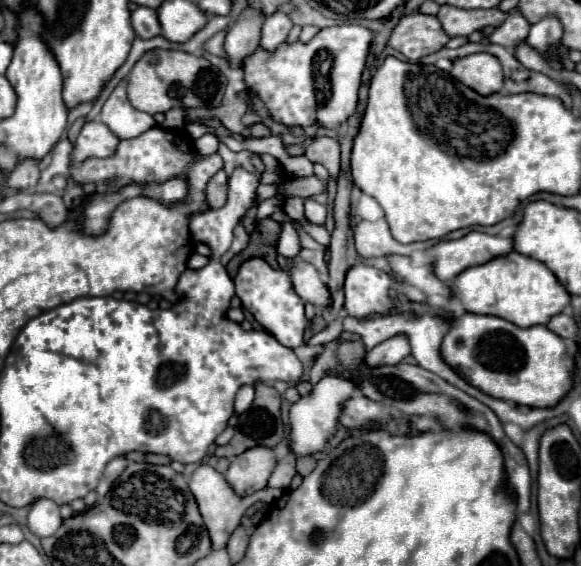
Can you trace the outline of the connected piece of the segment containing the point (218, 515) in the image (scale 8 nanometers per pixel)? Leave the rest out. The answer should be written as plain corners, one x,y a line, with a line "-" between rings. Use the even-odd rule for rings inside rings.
201,464
193,476
189,478
189,488
197,500
197,506
199,506
199,512
205,520
205,526
207,526
207,532
211,536
211,544
213,548
225,548
227,546
227,540
231,538
233,530
239,526
241,518
245,516
245,512
255,504
255,502
265,502
265,504
271,504
275,502
283,492
277,490
277,488
263,488
263,490
257,490
253,494
247,494
247,496
237,496
237,492
231,488
231,484
225,480
223,474
219,474
217,470
213,470
211,466
207,464

